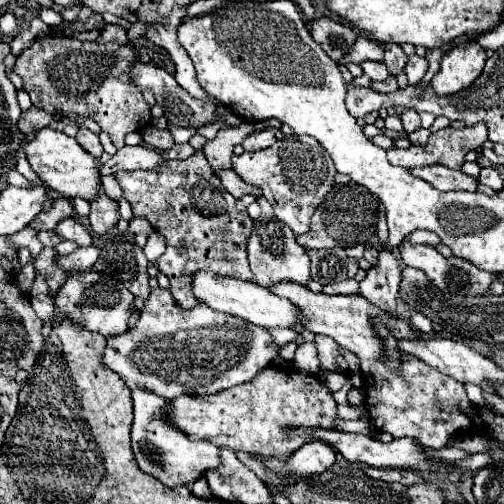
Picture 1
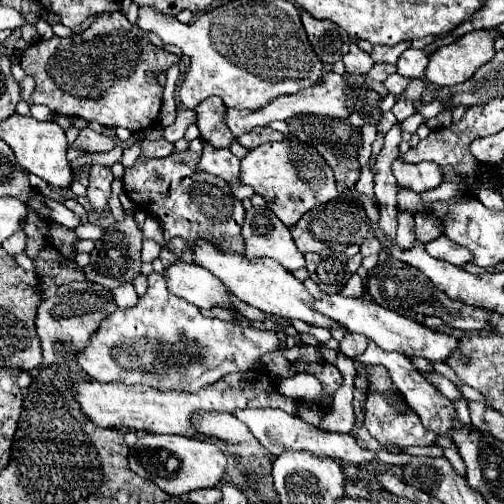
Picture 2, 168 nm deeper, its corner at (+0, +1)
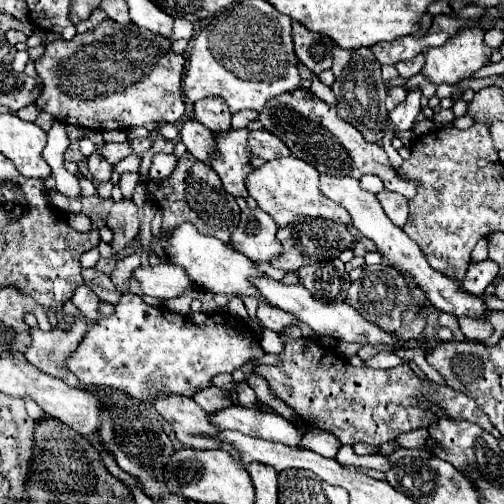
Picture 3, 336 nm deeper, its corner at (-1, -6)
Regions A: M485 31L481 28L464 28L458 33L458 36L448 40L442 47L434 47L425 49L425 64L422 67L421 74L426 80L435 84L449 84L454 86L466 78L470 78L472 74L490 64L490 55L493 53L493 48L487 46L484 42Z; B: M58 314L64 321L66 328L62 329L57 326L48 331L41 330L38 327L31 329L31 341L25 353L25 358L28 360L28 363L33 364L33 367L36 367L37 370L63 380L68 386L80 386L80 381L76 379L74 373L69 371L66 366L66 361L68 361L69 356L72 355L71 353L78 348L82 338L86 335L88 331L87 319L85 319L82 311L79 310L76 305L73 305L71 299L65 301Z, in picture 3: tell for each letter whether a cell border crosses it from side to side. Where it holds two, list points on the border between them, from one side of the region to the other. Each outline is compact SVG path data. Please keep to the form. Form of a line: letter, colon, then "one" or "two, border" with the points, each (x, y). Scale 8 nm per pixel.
A: one
B: one

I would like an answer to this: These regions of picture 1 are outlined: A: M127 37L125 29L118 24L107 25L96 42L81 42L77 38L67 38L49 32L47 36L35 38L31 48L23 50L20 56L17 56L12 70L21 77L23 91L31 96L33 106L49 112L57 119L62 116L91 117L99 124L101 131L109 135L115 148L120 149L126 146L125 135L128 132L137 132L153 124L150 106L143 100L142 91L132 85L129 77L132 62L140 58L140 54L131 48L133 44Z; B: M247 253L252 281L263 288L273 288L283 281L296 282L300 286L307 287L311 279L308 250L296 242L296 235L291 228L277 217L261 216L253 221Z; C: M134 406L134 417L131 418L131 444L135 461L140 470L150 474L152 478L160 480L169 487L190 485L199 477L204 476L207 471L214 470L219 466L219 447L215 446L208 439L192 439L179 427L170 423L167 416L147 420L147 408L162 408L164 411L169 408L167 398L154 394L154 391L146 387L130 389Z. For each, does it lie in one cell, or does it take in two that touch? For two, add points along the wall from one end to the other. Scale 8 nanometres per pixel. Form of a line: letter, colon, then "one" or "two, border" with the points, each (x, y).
A: one
B: one
C: one

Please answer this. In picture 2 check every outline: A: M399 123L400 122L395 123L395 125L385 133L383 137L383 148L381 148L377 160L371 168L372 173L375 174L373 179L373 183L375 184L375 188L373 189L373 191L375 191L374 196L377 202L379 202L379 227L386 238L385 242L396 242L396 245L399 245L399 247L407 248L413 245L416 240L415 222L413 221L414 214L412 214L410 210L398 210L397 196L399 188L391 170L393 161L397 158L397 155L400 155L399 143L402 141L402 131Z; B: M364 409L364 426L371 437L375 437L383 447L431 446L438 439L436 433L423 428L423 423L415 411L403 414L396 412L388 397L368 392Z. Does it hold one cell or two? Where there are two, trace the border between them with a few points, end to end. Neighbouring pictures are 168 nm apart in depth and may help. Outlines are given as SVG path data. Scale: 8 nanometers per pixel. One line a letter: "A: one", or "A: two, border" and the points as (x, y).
A: two, border (398, 210), (395, 217), (394, 241)
B: one

